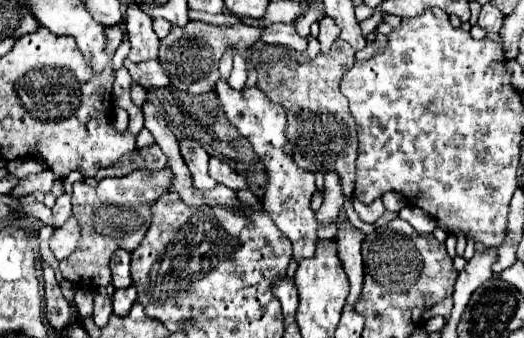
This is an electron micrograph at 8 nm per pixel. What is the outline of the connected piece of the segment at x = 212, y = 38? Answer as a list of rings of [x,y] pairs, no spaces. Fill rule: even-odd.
[[[192,20],[184,28],[172,26],[170,34],[160,44],[164,72],[168,74],[170,82],[174,86],[178,86],[180,90],[186,90],[190,94],[204,94],[204,92],[212,90],[216,84],[216,70],[218,70],[222,52],[228,46],[228,40],[232,40],[232,44],[236,44],[236,48],[248,50],[260,40],[262,32],[264,32],[264,28],[254,28],[254,26],[246,26],[246,24],[212,26],[212,24],[196,22],[196,20]]]

